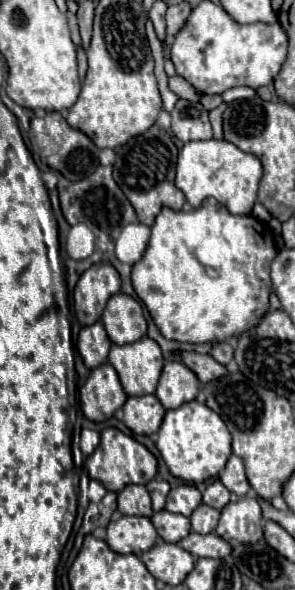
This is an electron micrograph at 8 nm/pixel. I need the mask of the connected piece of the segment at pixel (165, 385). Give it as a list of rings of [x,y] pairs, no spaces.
[[[181,362],[165,364],[155,392],[165,410],[173,410],[185,402],[195,400],[197,392],[199,392],[199,380],[185,364]]]

